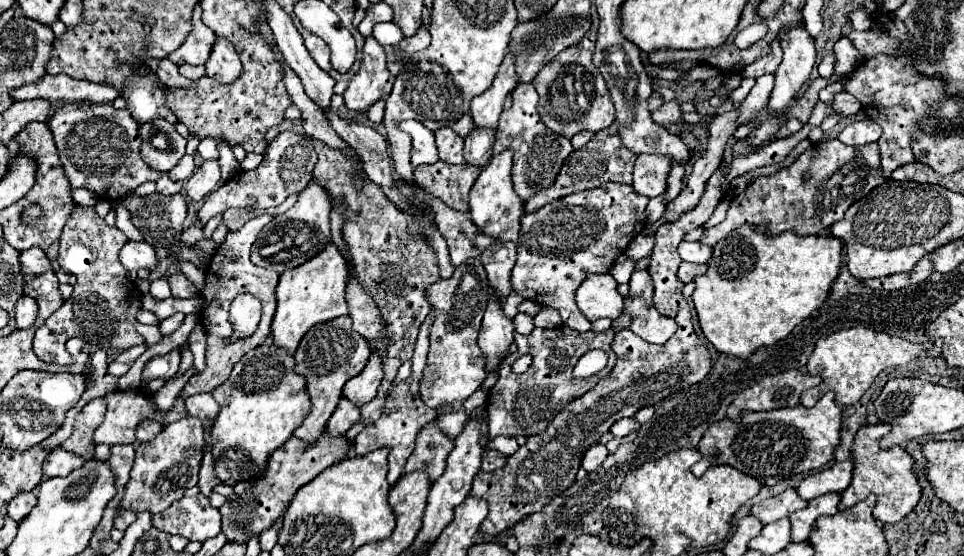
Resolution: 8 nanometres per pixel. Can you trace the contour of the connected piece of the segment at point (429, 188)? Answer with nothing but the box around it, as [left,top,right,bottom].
[414,160,480,212]

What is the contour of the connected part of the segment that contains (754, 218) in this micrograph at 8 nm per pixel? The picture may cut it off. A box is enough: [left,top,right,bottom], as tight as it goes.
[700,140,884,246]

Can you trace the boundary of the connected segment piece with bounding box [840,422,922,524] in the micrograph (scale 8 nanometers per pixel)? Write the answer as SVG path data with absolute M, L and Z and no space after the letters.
M880 422L880 424L868 424L860 428L854 436L854 444L850 448L852 452L852 462L854 462L854 472L852 472L852 482L850 486L842 492L840 502L844 508L852 508L856 502L864 500L868 494L874 494L878 498L874 506L874 518L882 524L894 524L900 522L906 514L912 512L916 502L920 500L920 486L914 476L914 460L912 456L900 448L892 446L888 450L880 448L880 438L890 432L890 426Z

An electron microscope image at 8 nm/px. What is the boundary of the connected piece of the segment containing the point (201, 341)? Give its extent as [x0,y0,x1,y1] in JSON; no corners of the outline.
[190,324,206,372]

